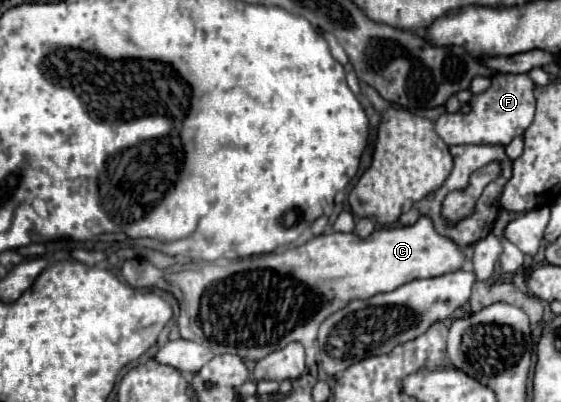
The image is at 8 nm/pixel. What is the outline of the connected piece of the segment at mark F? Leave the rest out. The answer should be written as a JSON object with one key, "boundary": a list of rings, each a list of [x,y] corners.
{"boundary":[[[495,73],[491,77],[491,87],[479,95],[473,95],[469,101],[469,113],[443,113],[435,131],[447,145],[509,145],[517,135],[523,135],[525,129],[533,123],[535,115],[535,97],[533,97],[533,79],[529,75],[503,75]]]}

